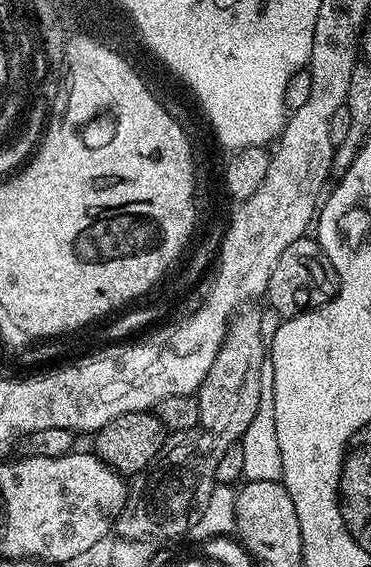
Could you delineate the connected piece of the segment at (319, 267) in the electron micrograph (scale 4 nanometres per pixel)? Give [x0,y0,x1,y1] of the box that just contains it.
[267,238,338,318]

